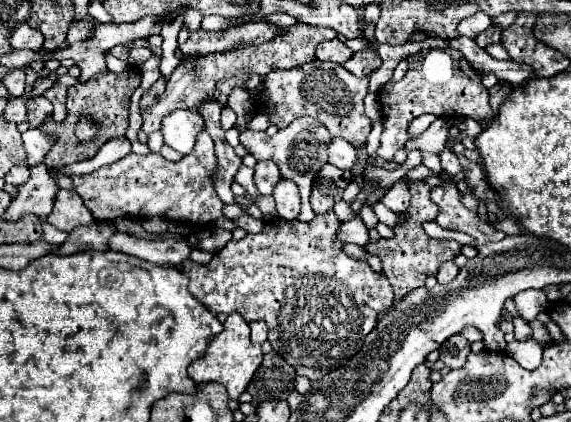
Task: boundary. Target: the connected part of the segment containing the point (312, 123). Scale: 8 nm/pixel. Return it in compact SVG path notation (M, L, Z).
M308 116L290 122L288 128L278 130L270 138L266 136L266 132L254 132L254 130L244 130L240 134L240 142L248 148L248 152L256 160L276 162L276 166L280 168L280 176L294 180L298 184L300 196L302 196L302 212L298 216L298 220L306 220L306 222L310 222L310 218L314 218L314 210L310 206L310 190L312 190L312 182L314 182L316 172L320 170L320 166L326 164L330 140L332 140L332 136L328 134L328 130L324 126L320 126L320 122L316 122L314 118L308 118Z

